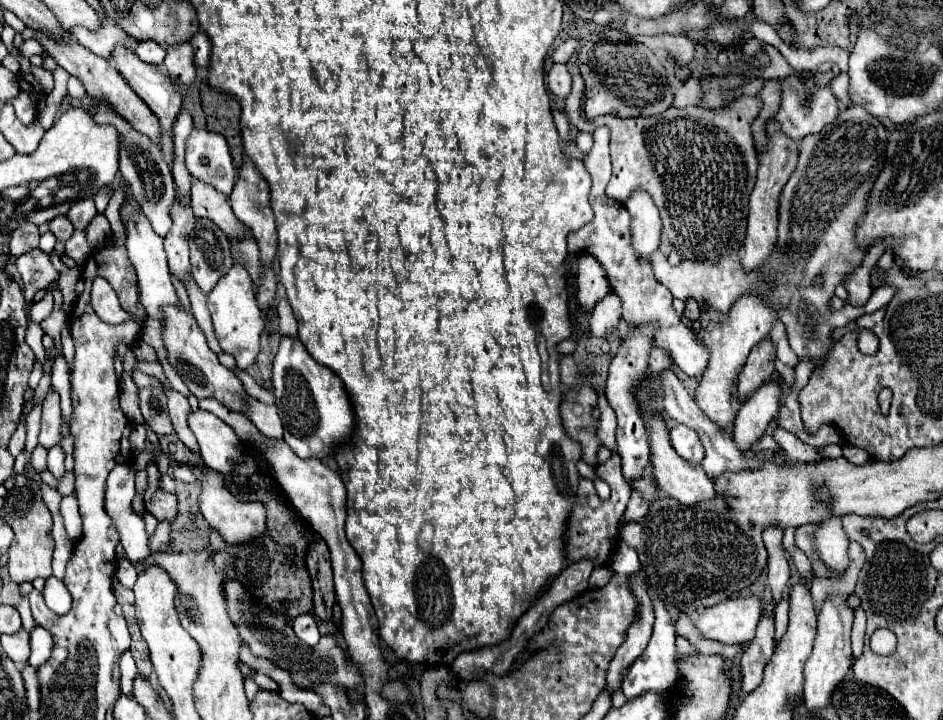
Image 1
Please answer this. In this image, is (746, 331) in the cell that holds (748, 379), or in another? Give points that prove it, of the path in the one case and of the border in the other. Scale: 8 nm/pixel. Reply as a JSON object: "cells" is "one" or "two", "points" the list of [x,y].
{"cells":"two","points":[[737,389],[738,375],[746,364],[751,350],[769,337]]}

